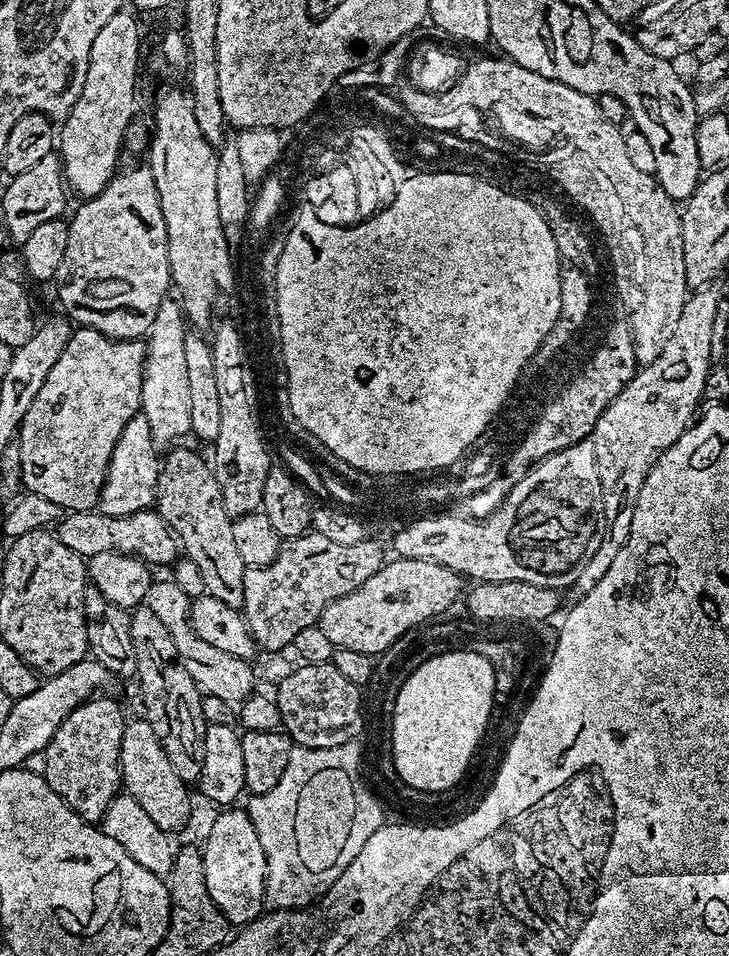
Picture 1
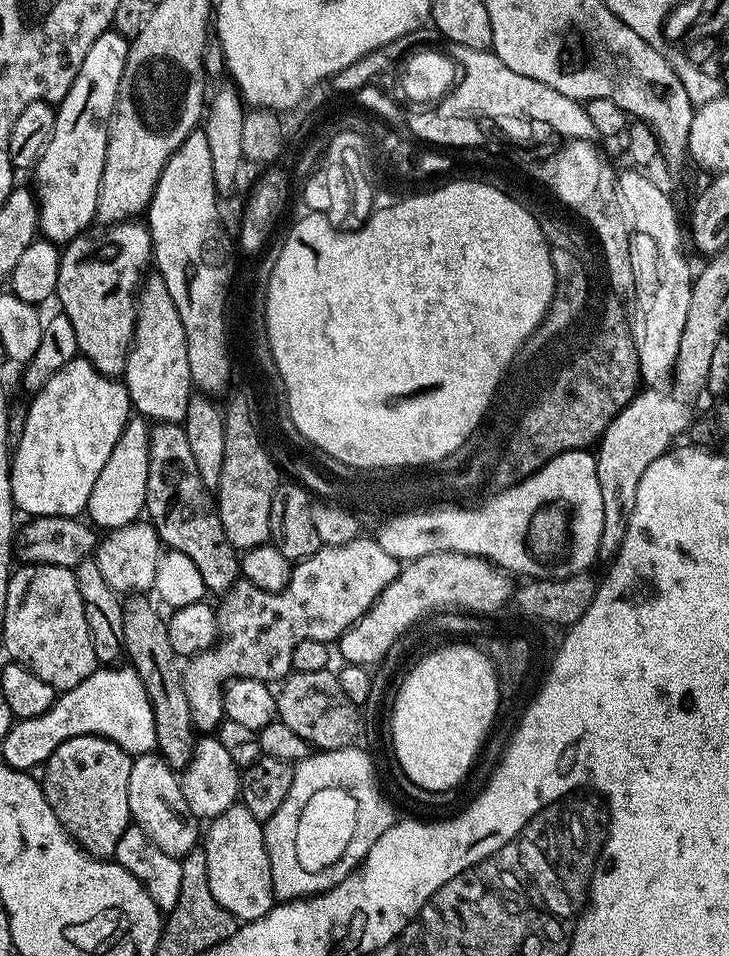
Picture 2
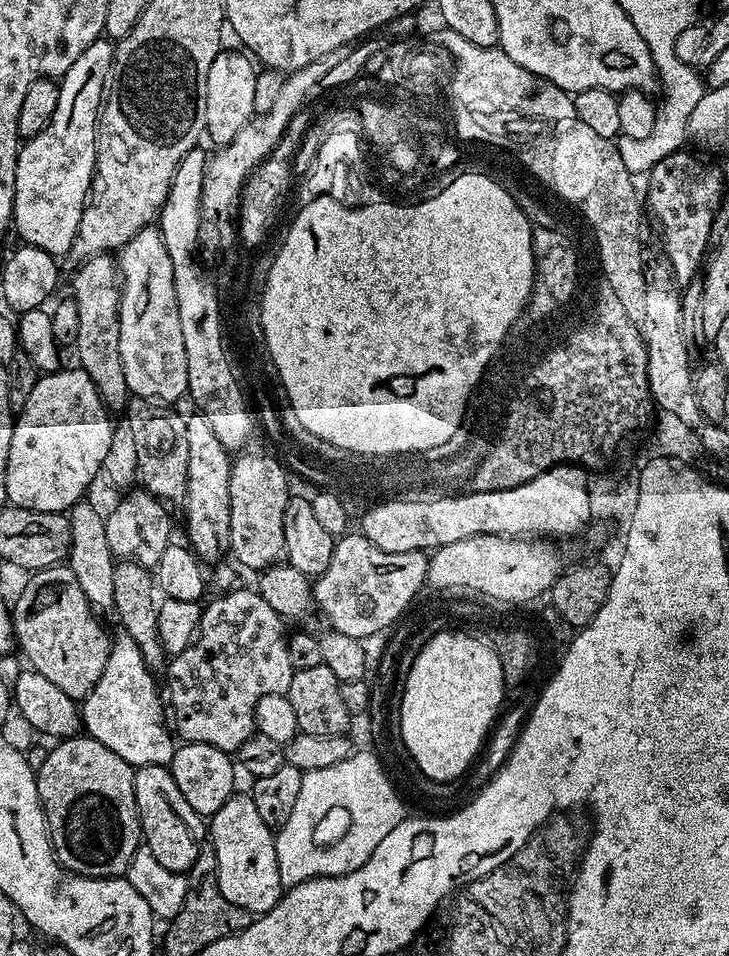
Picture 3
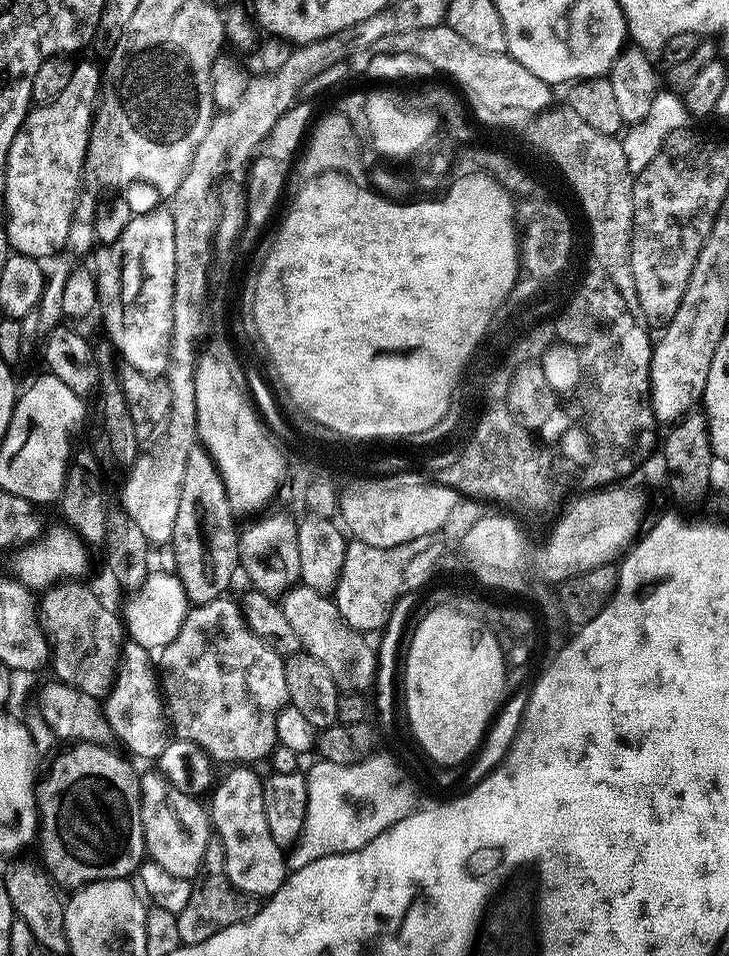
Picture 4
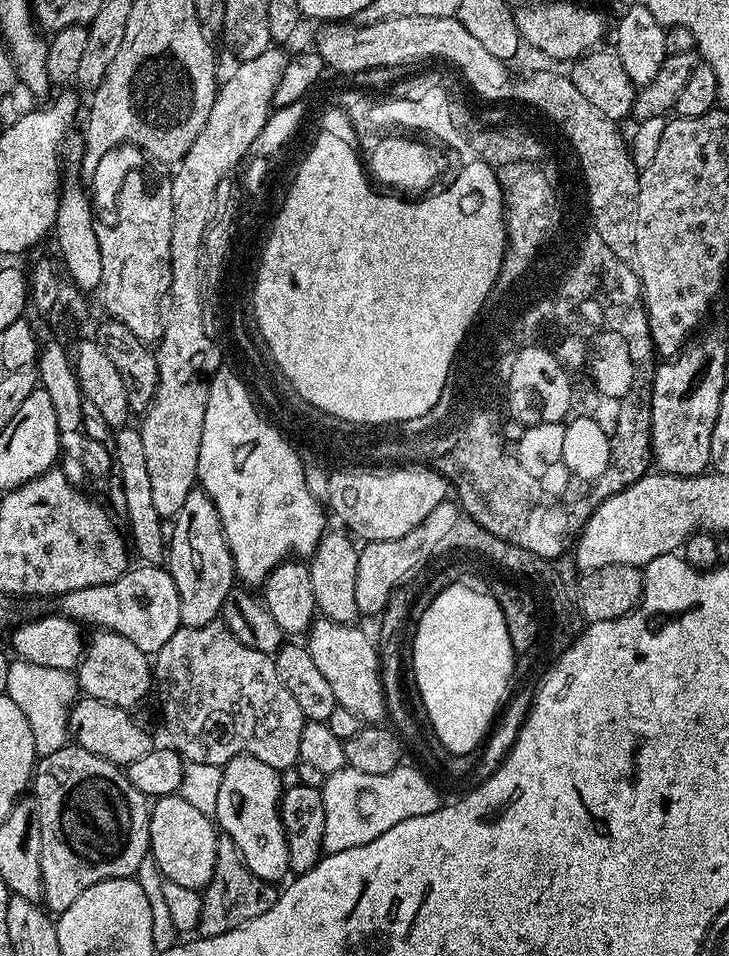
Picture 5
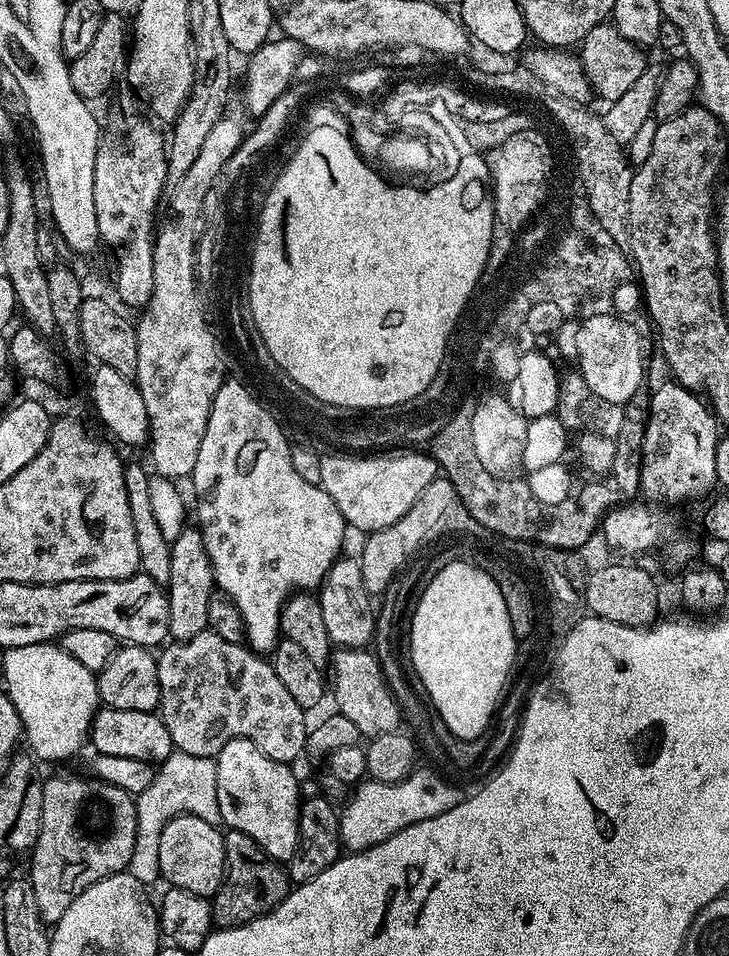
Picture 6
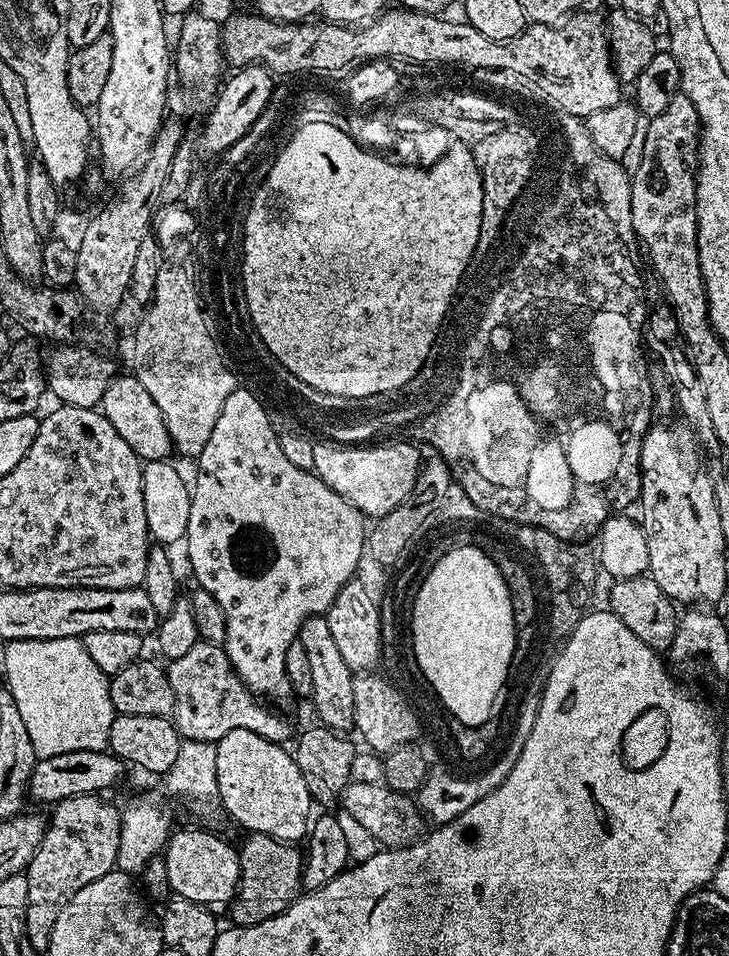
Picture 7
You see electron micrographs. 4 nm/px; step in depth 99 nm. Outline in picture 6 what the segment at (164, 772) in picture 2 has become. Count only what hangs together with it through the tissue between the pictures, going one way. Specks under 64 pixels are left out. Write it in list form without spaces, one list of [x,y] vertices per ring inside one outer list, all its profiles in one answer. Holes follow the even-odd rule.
[[[197,816],[174,817],[166,822],[162,838],[158,838],[158,866],[161,877],[168,879],[171,887],[199,896],[215,896],[224,881],[224,832]]]

